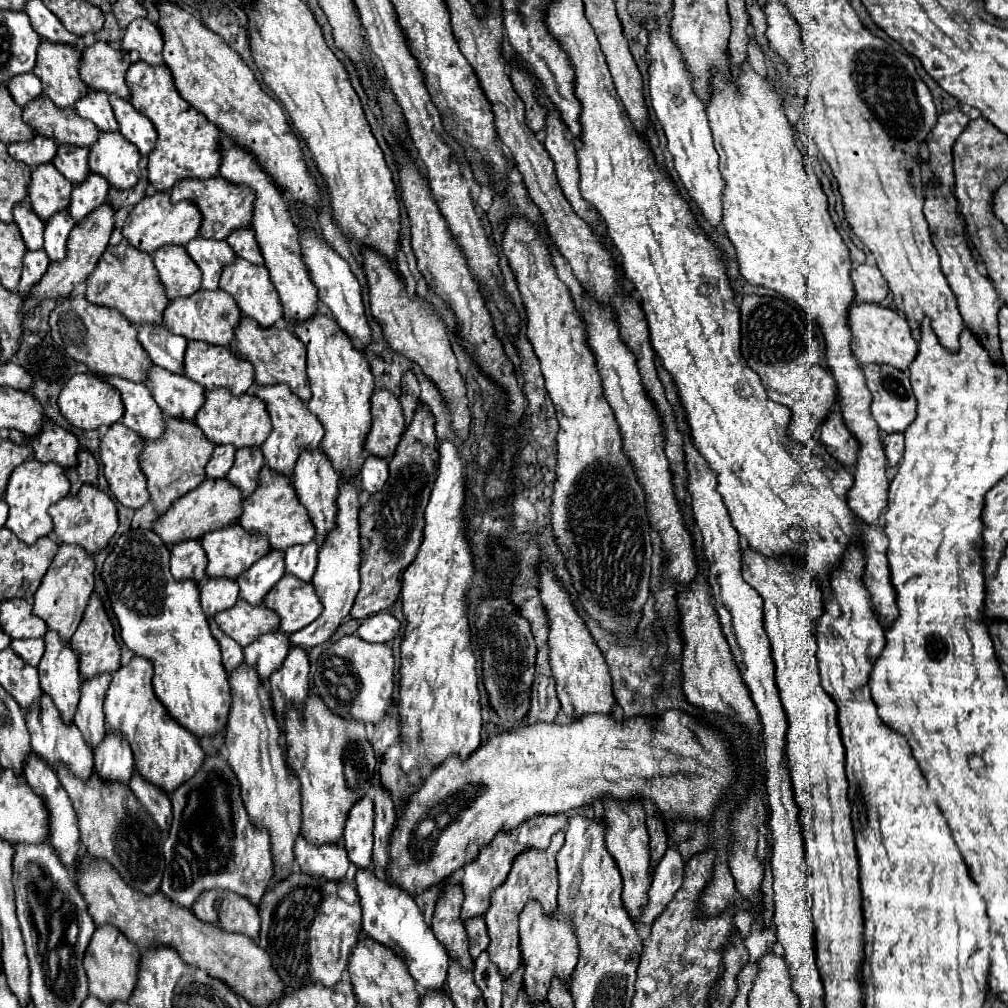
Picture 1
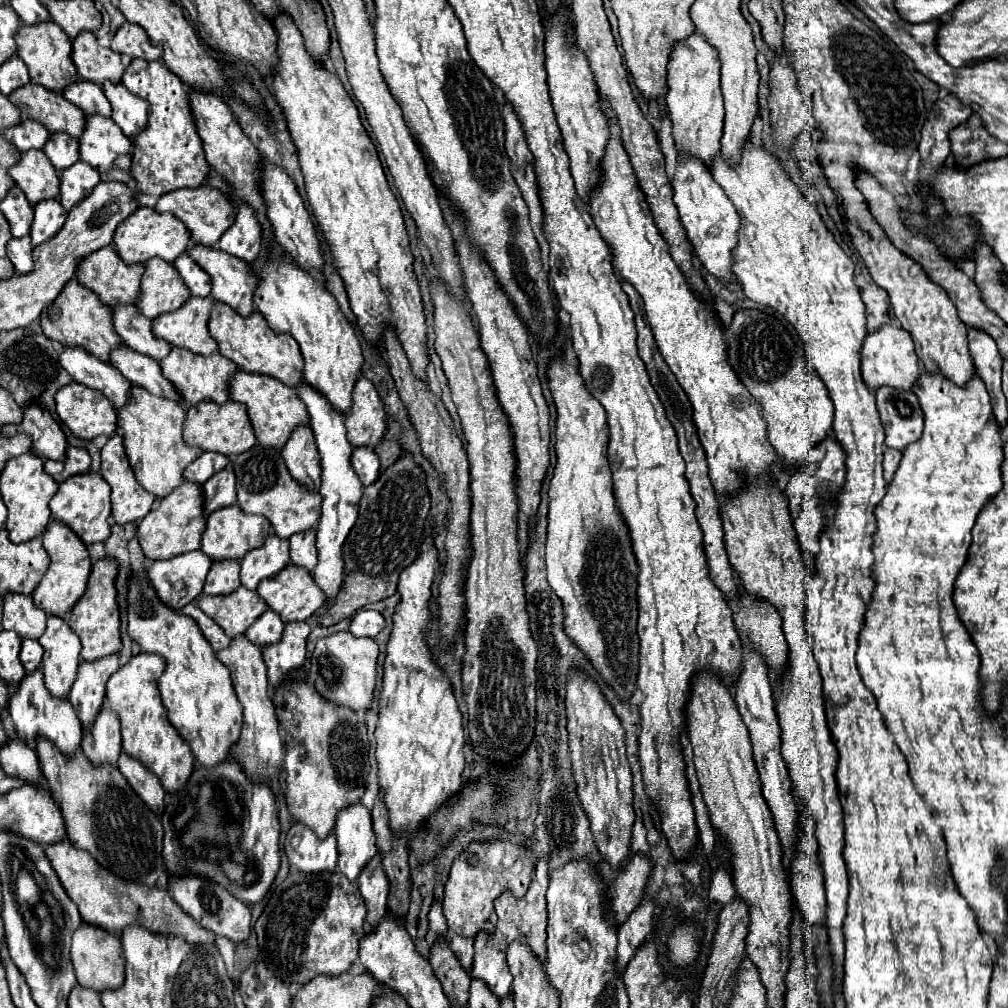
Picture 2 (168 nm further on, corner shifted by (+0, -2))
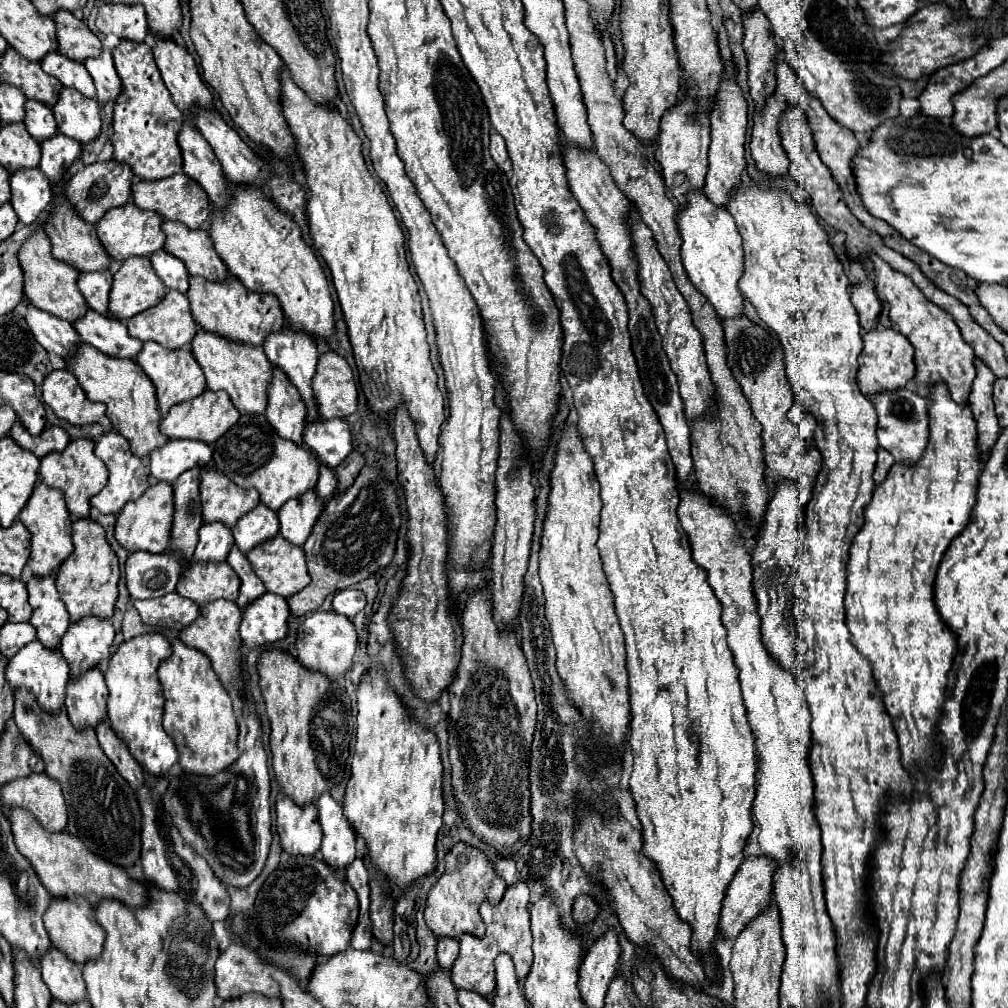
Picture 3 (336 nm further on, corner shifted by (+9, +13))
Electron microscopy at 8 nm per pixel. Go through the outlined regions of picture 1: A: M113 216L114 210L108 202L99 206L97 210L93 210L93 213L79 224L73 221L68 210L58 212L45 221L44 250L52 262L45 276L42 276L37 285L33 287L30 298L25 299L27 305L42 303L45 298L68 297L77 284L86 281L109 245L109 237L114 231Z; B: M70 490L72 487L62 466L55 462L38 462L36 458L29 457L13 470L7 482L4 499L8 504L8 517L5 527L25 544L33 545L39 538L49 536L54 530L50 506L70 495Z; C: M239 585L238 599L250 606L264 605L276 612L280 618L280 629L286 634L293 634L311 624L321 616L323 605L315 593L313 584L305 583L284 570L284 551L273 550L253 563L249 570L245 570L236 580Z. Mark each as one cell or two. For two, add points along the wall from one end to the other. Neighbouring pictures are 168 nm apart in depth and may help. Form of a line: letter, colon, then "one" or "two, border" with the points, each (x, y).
A: two, border (76, 225), (68, 234), (65, 256), (60, 261), (52, 261)
B: one
C: two, border (284, 573), (266, 593), (262, 600), (263, 604)

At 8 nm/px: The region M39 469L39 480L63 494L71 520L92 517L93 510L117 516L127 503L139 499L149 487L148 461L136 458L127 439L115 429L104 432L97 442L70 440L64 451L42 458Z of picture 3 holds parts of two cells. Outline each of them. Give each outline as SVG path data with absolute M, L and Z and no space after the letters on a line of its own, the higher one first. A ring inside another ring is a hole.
M117 430L106 431L95 442L94 454L103 461L108 470L106 486L90 498L91 508L96 513L117 514L127 503L139 499L149 487L149 464L143 458L136 458L130 451L130 445Z
M89 439L70 440L64 451L55 451L42 458L39 480L47 487L59 490L64 496L71 520L93 516L90 498L106 486L108 470L94 454L95 442Z

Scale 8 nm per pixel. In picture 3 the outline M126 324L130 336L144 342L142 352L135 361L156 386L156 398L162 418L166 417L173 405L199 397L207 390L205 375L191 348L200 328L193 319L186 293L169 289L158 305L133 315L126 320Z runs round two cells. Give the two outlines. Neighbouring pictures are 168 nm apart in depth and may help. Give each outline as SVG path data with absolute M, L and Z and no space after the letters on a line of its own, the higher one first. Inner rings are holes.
M169 289L158 305L149 307L149 309L141 311L138 315L133 315L133 317L126 320L126 324L130 336L136 337L142 342L156 341L156 343L160 343L168 349L191 346L200 329L193 319L188 296L176 289Z
M156 341L144 342L142 352L135 361L156 386L156 398L162 418L166 417L173 405L199 397L207 390L205 375L194 357L191 346L168 349Z

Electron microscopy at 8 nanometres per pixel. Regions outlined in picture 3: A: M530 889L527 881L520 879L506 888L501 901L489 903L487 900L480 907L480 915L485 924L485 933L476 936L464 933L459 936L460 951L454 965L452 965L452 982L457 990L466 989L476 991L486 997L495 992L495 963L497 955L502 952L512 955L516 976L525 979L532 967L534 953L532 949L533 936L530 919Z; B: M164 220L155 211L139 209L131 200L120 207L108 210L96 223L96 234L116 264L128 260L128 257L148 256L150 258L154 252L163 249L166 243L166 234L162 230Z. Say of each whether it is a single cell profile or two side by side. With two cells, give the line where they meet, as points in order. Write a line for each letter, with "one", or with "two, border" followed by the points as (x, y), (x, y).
A: one
B: one

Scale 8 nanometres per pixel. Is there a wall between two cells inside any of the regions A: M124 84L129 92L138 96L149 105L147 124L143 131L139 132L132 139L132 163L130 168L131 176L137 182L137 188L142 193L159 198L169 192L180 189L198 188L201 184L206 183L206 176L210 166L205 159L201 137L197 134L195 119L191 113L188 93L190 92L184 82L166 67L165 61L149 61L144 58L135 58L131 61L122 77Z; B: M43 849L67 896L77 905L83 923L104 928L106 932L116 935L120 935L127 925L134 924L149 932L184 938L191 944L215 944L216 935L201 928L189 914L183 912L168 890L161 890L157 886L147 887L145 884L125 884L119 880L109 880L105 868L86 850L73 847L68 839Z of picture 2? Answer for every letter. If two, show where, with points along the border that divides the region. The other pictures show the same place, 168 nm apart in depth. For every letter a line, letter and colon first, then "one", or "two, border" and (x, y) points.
A: one
B: one

